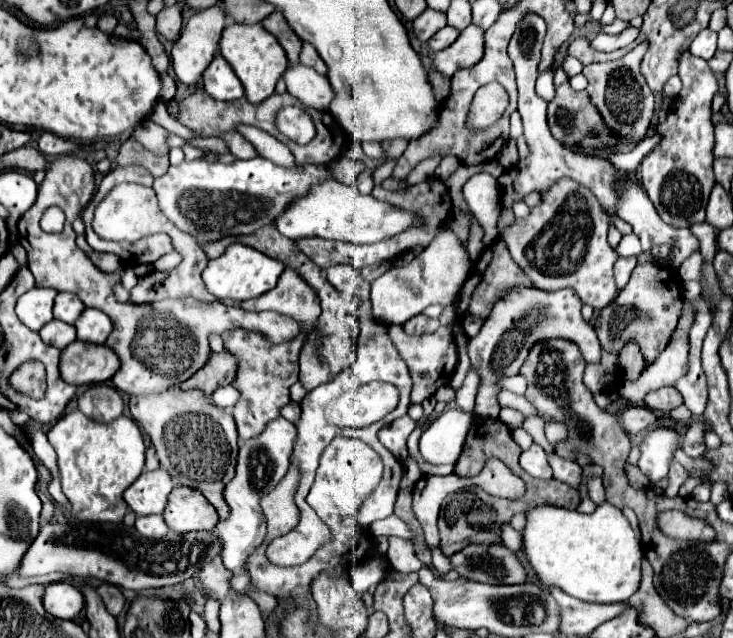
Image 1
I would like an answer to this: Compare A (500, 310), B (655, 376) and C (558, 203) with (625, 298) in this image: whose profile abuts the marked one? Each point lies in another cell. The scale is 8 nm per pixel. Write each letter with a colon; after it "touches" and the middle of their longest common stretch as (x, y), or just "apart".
A: touches (597, 336)
B: touches (672, 334)
C: touches (609, 303)

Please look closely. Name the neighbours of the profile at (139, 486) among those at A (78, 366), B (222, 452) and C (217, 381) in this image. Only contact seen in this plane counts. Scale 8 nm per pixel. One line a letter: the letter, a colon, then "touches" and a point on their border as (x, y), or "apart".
A: apart
B: touches (169, 474)
C: apart

